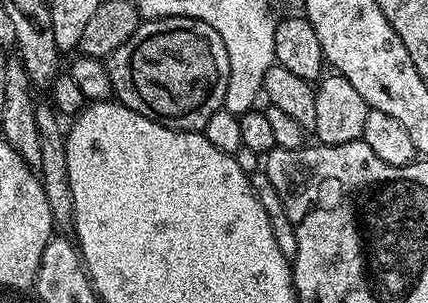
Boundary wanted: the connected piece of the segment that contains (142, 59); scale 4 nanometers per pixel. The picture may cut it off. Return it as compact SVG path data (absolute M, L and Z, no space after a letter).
M186 16L145 20L107 58L113 96L131 110L178 132L201 132L225 102L229 63L223 38L207 22Z

